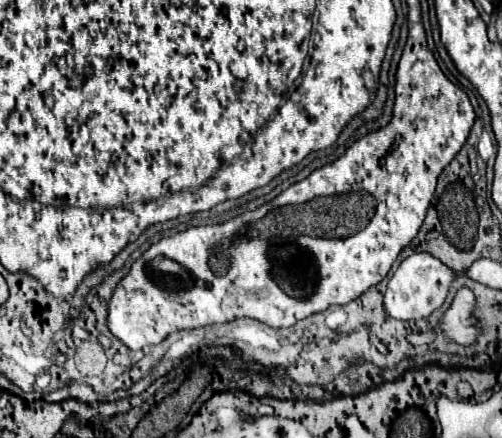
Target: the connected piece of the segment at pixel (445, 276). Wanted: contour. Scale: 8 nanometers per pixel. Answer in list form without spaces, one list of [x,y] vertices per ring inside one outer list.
[[[415,253],[411,257],[407,257],[399,269],[395,271],[395,275],[389,279],[387,291],[385,291],[385,311],[393,317],[393,319],[421,319],[421,317],[429,317],[435,309],[439,309],[443,305],[443,297],[449,291],[449,283],[453,279],[453,273],[435,257],[427,255],[427,253]]]

